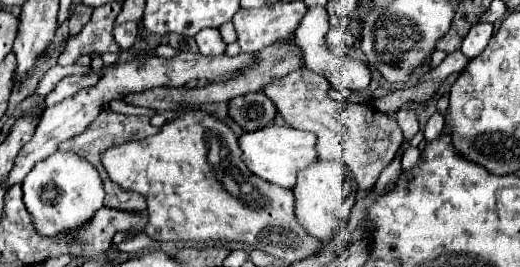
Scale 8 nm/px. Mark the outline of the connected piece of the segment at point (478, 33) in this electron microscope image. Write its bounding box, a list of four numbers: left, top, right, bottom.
[461,23,493,59]

